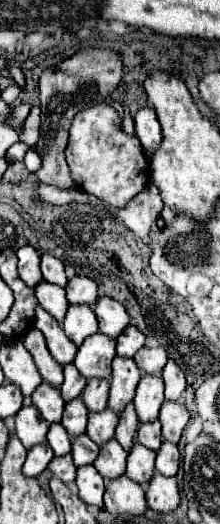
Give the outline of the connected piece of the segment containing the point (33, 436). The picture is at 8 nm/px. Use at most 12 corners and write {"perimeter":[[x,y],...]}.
{"perimeter":[[36,406],[16,414],[16,434],[26,450],[44,444],[50,424]]}

